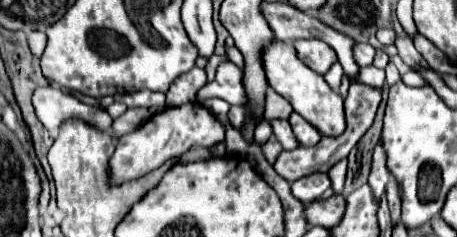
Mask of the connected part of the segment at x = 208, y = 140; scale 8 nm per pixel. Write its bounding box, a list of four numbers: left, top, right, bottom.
[110,102,226,184]

